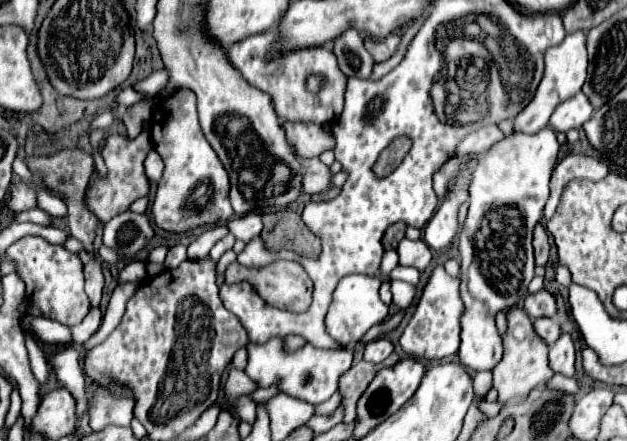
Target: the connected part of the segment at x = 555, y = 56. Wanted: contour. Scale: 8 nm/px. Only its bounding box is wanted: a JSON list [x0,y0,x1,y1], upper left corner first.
[515,32,587,134]

